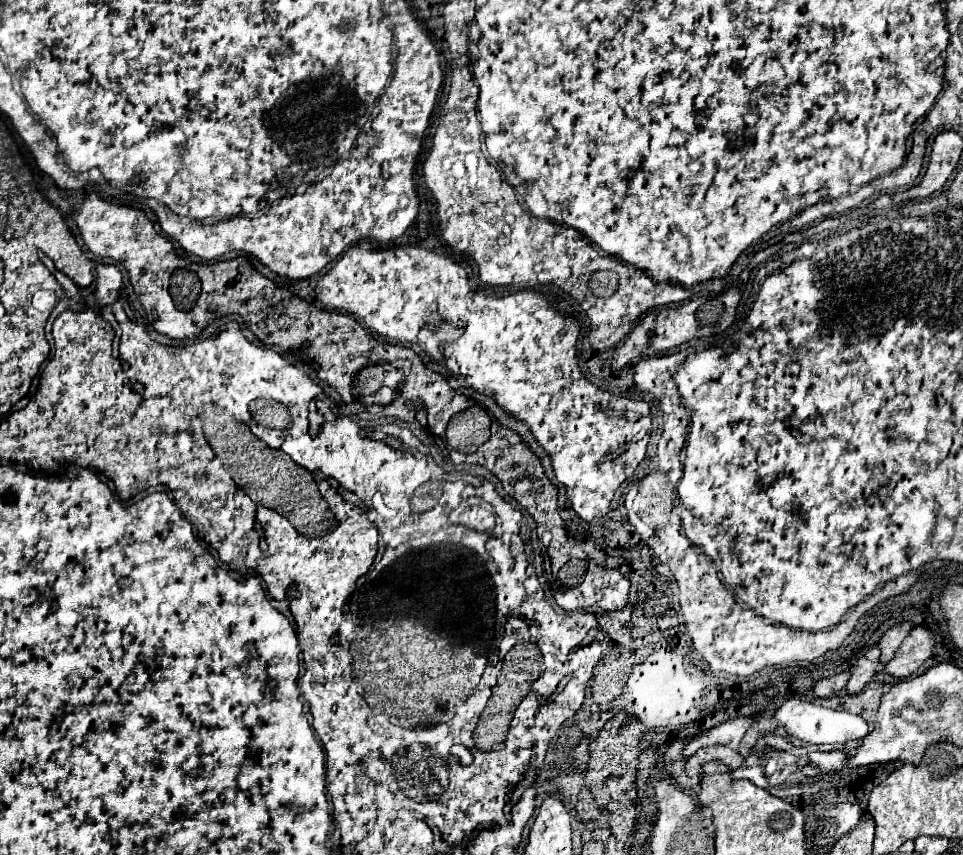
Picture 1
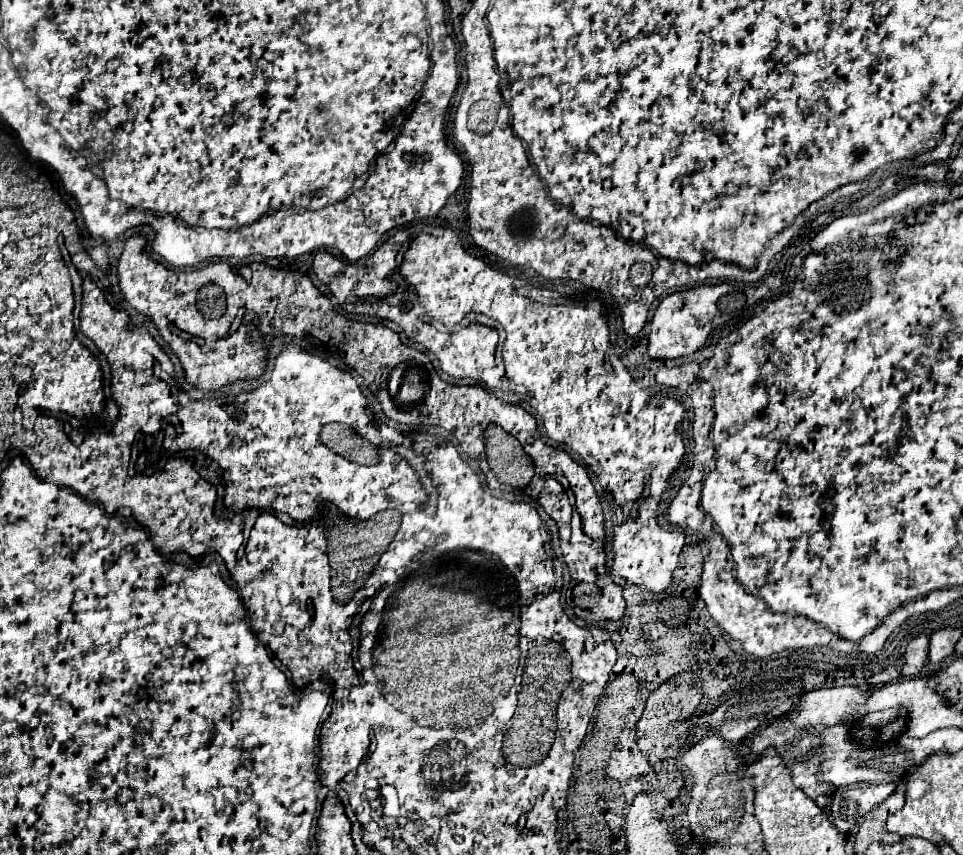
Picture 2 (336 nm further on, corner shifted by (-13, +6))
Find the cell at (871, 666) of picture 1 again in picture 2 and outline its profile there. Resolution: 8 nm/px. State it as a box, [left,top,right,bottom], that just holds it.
[903,635,929,677]

